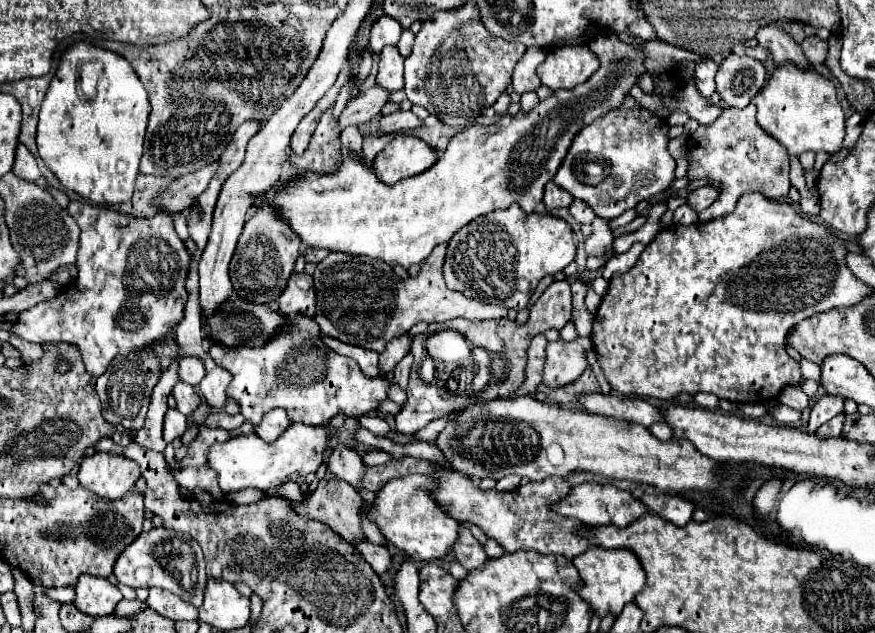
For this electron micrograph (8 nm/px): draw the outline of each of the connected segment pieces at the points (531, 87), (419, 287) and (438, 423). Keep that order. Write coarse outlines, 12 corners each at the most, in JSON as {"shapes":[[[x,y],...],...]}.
{"shapes":[[[528,48],[512,74],[518,94],[534,92],[542,84],[536,66],[546,58],[544,48]],[[446,246],[414,278],[330,252],[316,264],[322,332],[382,352],[418,322],[490,320],[504,306],[444,284]],[[456,414],[432,420],[416,436],[426,442],[434,442]]]}

